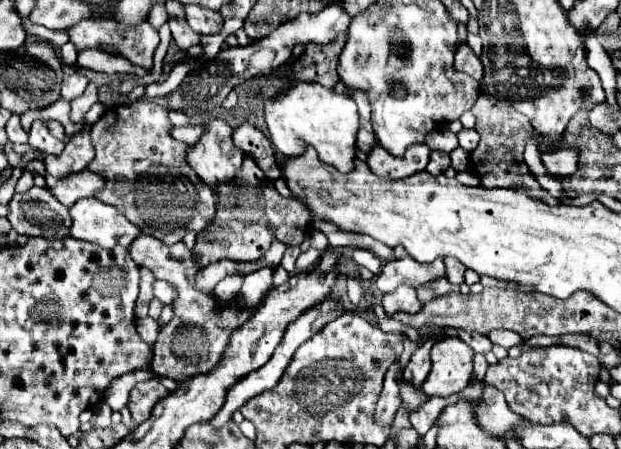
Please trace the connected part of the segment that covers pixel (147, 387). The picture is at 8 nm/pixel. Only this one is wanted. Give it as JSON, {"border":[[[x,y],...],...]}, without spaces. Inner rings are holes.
{"border":[[[153,377],[153,379],[147,379],[147,381],[143,381],[143,383],[137,383],[137,385],[133,387],[131,397],[129,397],[129,403],[127,403],[133,421],[135,421],[137,425],[141,425],[143,421],[147,421],[149,415],[151,415],[153,405],[155,405],[161,397],[165,397],[167,393],[169,393],[169,391],[167,391],[167,389],[159,383],[159,379],[155,379],[155,377]]]}

